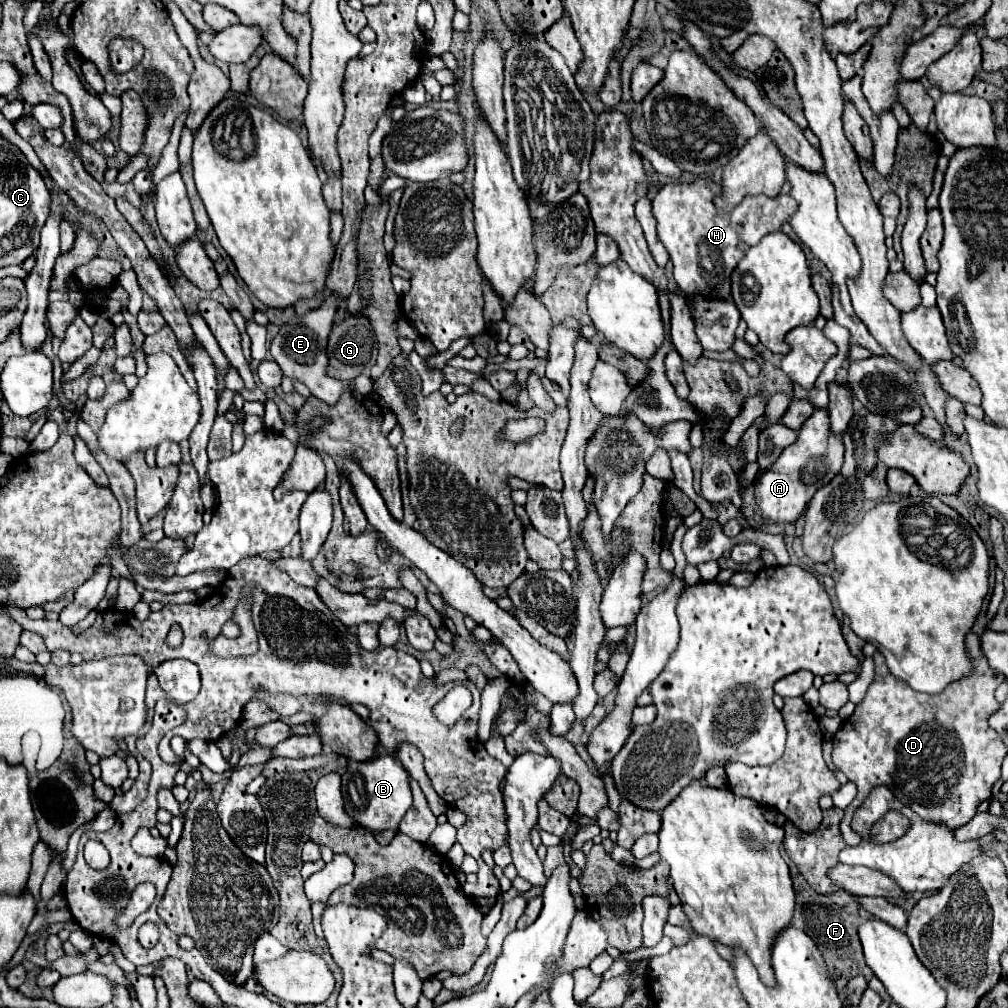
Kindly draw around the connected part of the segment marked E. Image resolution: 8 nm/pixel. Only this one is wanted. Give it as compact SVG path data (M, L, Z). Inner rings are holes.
M337 295L333 297L333 301L327 299L319 309L307 313L305 317L293 315L285 325L281 325L279 335L271 343L271 355L279 363L281 371L287 377L299 379L301 383L305 383L309 387L309 391L327 405L335 405L345 393L343 381L329 379L325 375L325 369L327 369L327 351L325 351L327 349L327 335L329 335L331 323L335 321L335 311L337 311Z

